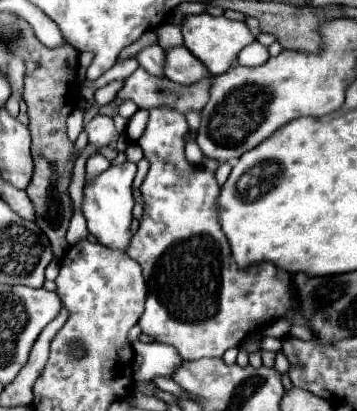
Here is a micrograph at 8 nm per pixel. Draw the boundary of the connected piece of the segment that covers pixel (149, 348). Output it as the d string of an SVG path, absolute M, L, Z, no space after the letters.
M134 343L132 345L138 355L142 355L142 365L138 371L138 379L150 381L156 375L170 377L172 371L180 365L180 357L170 345L154 345L154 343Z

